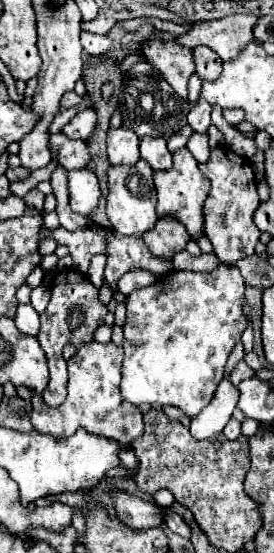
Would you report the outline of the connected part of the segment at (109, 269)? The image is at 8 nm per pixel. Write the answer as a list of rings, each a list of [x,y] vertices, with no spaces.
[[[110,230],[106,236],[106,270],[104,282],[114,286],[114,282],[128,270],[144,268],[154,274],[164,274],[172,270],[172,262],[158,262],[148,250],[142,238],[122,238],[122,234]]]

